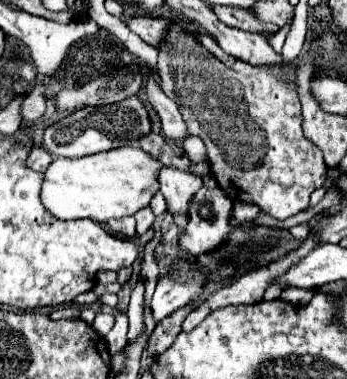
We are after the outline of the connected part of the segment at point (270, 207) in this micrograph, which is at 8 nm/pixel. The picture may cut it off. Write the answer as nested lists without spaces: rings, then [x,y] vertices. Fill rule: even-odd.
[[[175,18],[157,50],[157,74],[161,78],[161,90],[179,106],[181,116],[187,124],[187,138],[197,136],[203,140],[211,174],[217,180],[219,188],[231,200],[255,204],[277,220],[285,220],[303,212],[309,206],[309,194],[317,186],[325,184],[329,168],[323,160],[323,152],[303,136],[297,86],[289,80],[263,80],[263,76],[243,76],[227,68],[201,46],[201,42],[185,28],[183,22],[177,22]]]

